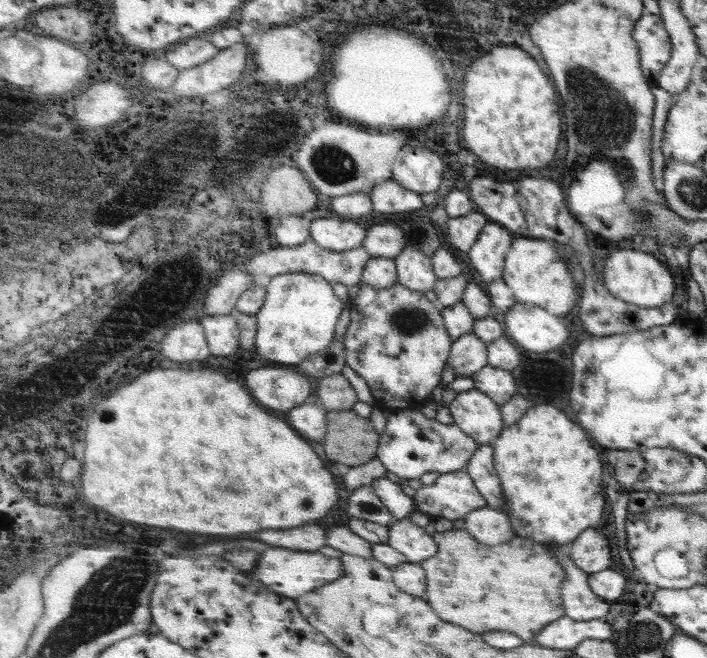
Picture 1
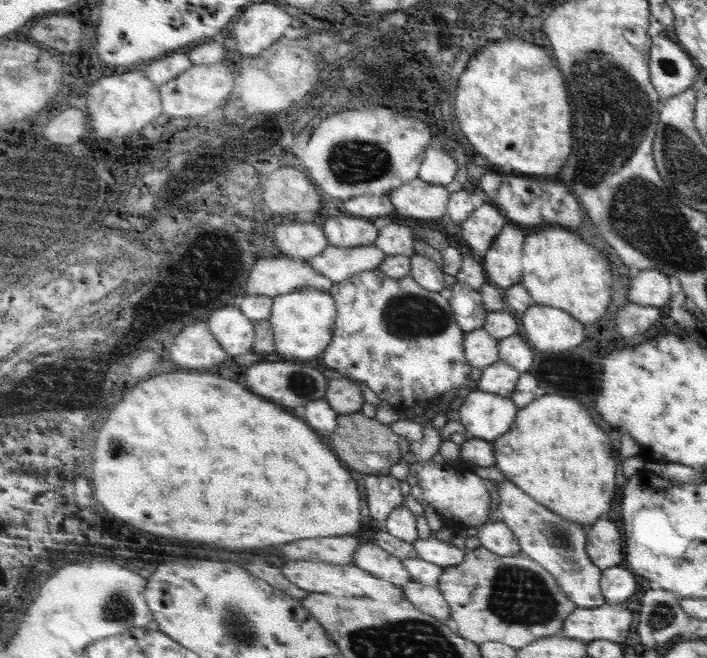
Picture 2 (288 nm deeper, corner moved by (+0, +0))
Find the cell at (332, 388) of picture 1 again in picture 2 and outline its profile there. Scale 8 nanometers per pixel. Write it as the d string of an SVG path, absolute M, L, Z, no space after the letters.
M335 376L327 388L327 396L325 400L331 404L333 410L337 410L341 416L349 416L349 414L357 414L361 412L365 398L359 390L359 386L347 378L339 378Z

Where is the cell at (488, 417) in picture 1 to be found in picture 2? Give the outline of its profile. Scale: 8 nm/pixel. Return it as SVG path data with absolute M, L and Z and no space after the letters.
M469 390L463 394L463 402L457 412L465 434L469 434L471 438L493 442L509 430L511 422L515 420L517 406L509 398Z

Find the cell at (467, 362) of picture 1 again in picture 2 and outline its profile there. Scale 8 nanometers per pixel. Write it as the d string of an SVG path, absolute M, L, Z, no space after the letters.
M481 328L467 332L467 336L463 336L463 348L469 366L473 366L475 370L483 370L499 360L497 340L489 338L487 332Z

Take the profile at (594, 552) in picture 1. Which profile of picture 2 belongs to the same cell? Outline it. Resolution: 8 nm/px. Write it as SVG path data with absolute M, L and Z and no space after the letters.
M597 520L593 526L585 528L587 558L603 572L621 566L621 536L615 524L609 520Z

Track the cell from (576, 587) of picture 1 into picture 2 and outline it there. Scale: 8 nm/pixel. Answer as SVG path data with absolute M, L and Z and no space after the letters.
M495 482L497 484L497 496L499 496L499 506L497 514L499 520L513 532L517 538L521 554L543 566L557 582L557 586L563 590L563 596L567 596L569 602L573 602L577 608L583 610L593 610L603 606L603 596L599 588L601 580L601 570L587 558L585 544L587 544L587 534L585 528L573 522L567 522L559 518L557 514L545 510L527 494L523 494L519 488L515 488L511 482Z

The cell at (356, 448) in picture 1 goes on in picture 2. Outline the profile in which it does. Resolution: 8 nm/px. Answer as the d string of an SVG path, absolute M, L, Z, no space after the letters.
M361 412L349 414L349 416L339 414L339 428L337 428L337 432L333 432L333 436L329 436L329 440L331 440L331 446L337 454L337 458L341 458L345 462L345 466L351 466L353 470L357 470L365 476L367 474L389 476L391 466L403 458L399 452L401 436L395 434L387 424L381 424L375 418L367 418Z

